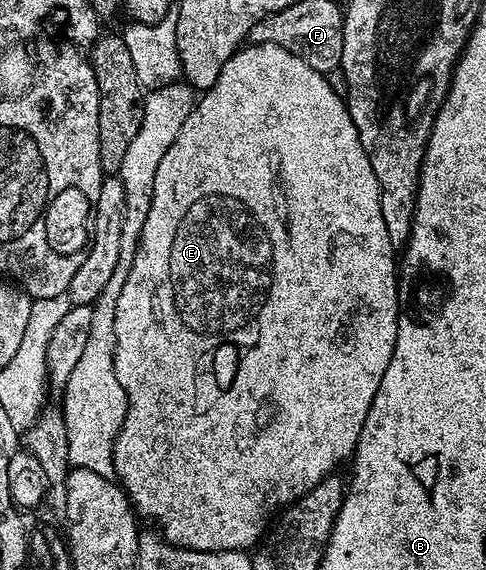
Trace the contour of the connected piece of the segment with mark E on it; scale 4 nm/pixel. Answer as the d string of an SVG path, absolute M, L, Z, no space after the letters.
M275 43L246 44L233 53L231 59L227 59L227 63L223 63L223 71L219 71L219 79L215 79L212 87L204 90L196 98L191 115L187 115L187 123L179 127L179 135L175 143L171 143L171 147L167 147L167 155L159 159L159 171L155 171L155 187L151 195L151 211L147 211L147 223L143 223L135 259L131 263L131 271L127 271L127 283L123 283L123 291L119 291L119 307L115 307L115 375L119 375L119 383L123 383L123 391L129 400L129 406L127 415L123 419L123 427L115 439L113 471L121 488L129 496L134 514L141 519L150 517L158 525L154 526L160 530L166 541L170 541L172 545L180 545L183 549L252 550L264 538L271 522L285 506L299 500L304 493L311 491L311 487L315 487L325 477L336 474L337 465L343 464L344 461L346 464L352 458L353 451L357 448L359 431L363 431L363 423L367 419L367 411L371 411L375 391L379 391L383 371L387 371L387 363L391 363L400 314L399 261L395 256L391 235L387 235L387 223L383 223L379 179L375 179L371 159L367 159L367 151L363 151L363 143L359 143L359 131L349 114L346 98L335 95L335 91L331 91L331 83L327 83L325 74L315 71L315 67L311 67L291 51Z

